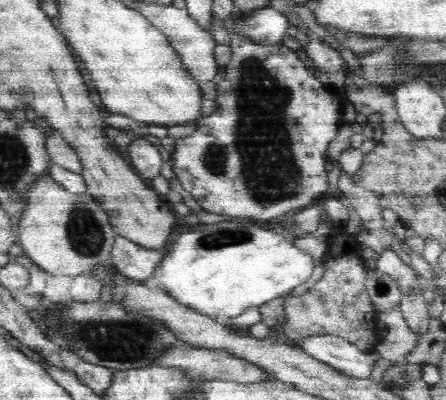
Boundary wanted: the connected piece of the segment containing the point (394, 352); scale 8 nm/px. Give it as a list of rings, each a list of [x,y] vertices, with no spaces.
[[[393,310],[377,315],[381,321],[389,326],[387,337],[381,338],[381,342],[376,346],[382,353],[382,357],[389,359],[391,363],[404,363],[403,355],[415,347],[418,343],[416,336],[409,332],[405,318],[399,310]]]

